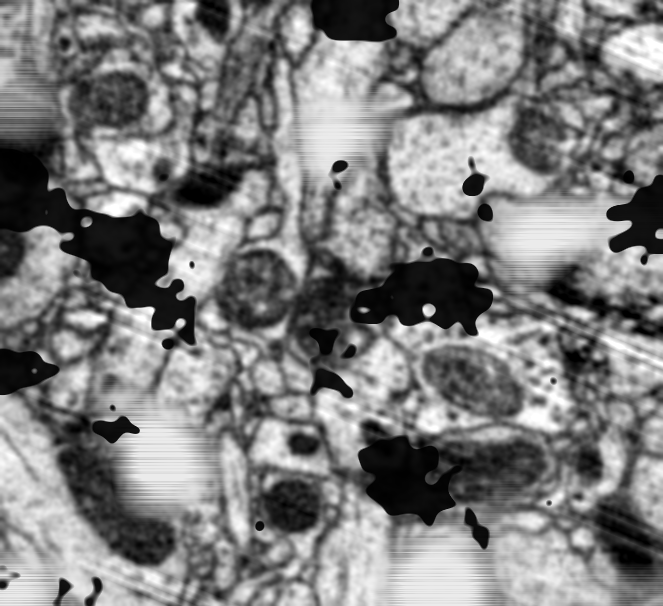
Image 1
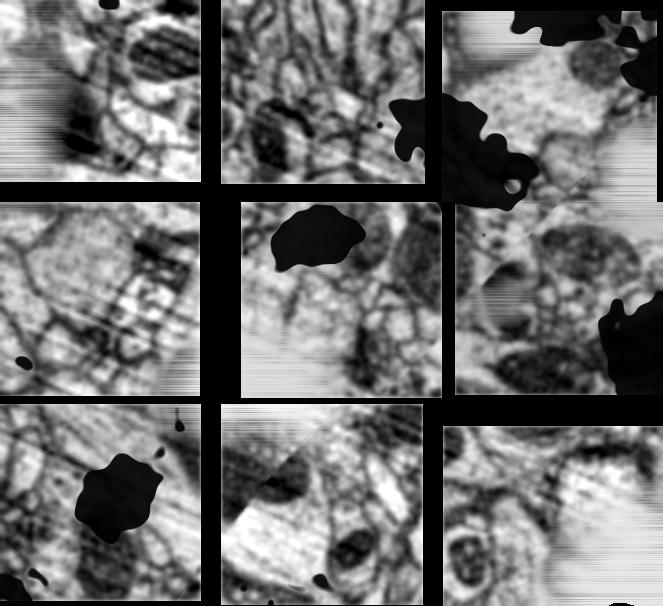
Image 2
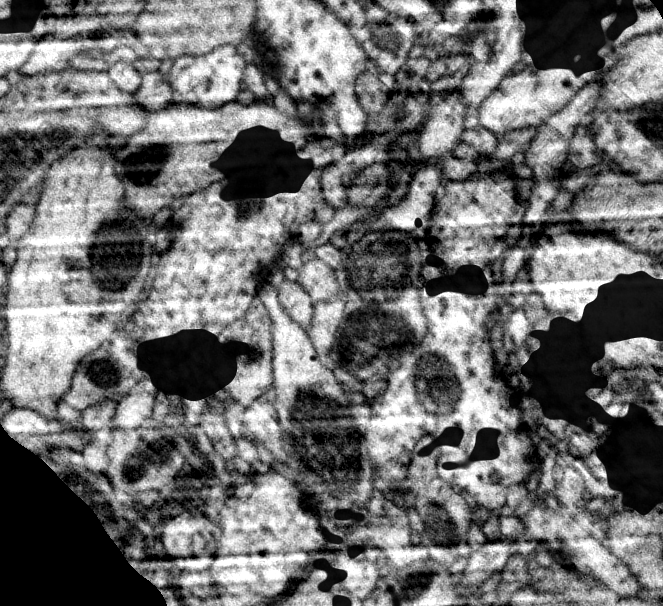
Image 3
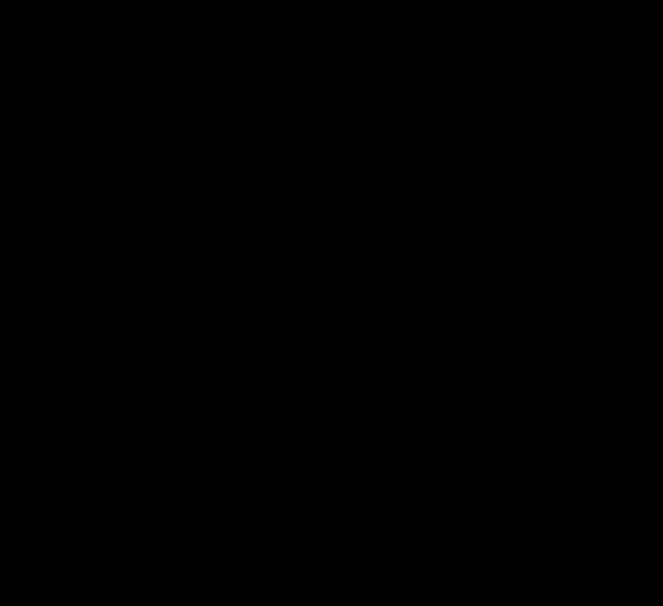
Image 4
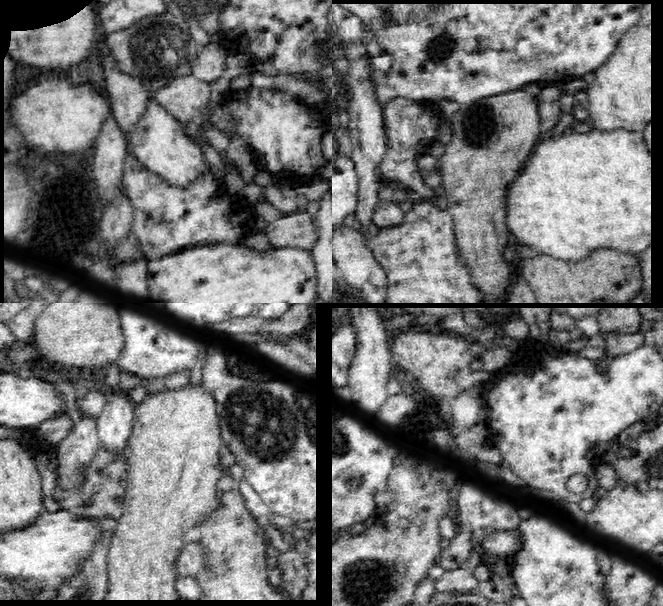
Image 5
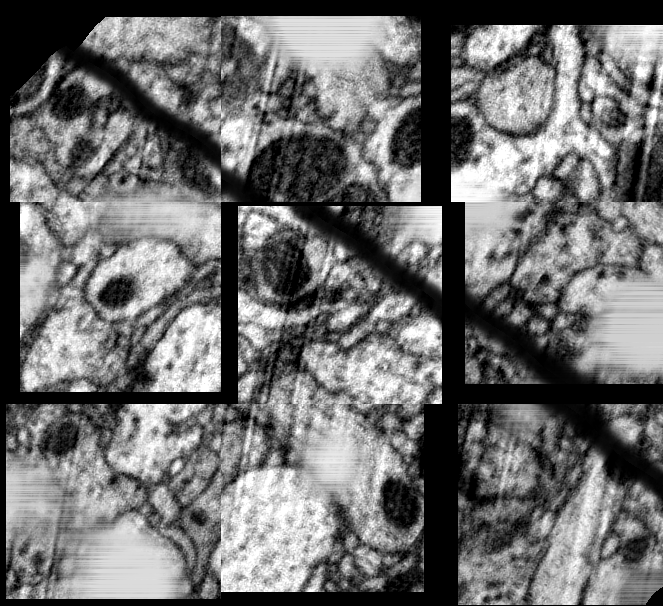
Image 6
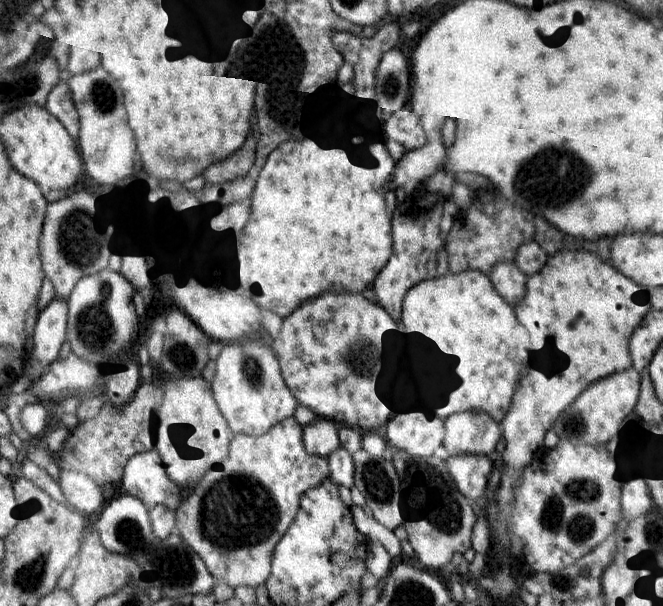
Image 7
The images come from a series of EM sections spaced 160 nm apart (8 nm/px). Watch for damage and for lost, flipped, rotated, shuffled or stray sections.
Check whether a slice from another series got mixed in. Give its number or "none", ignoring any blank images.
7

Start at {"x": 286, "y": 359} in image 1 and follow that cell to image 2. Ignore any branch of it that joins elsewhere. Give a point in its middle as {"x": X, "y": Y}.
{"x": 432, "y": 326}

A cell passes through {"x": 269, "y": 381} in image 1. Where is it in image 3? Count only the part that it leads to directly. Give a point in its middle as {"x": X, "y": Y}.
{"x": 318, "y": 281}

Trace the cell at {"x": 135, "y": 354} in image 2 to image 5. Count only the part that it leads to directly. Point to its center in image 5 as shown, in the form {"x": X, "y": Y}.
{"x": 116, "y": 421}

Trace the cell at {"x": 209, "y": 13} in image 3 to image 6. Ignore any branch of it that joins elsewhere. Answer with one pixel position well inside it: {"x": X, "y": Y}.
{"x": 519, "y": 101}

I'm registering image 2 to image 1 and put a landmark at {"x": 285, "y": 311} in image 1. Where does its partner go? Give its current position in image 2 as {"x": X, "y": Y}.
{"x": 390, "y": 252}

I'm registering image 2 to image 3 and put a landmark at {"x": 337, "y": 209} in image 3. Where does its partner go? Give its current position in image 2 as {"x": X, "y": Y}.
{"x": 366, "y": 273}

